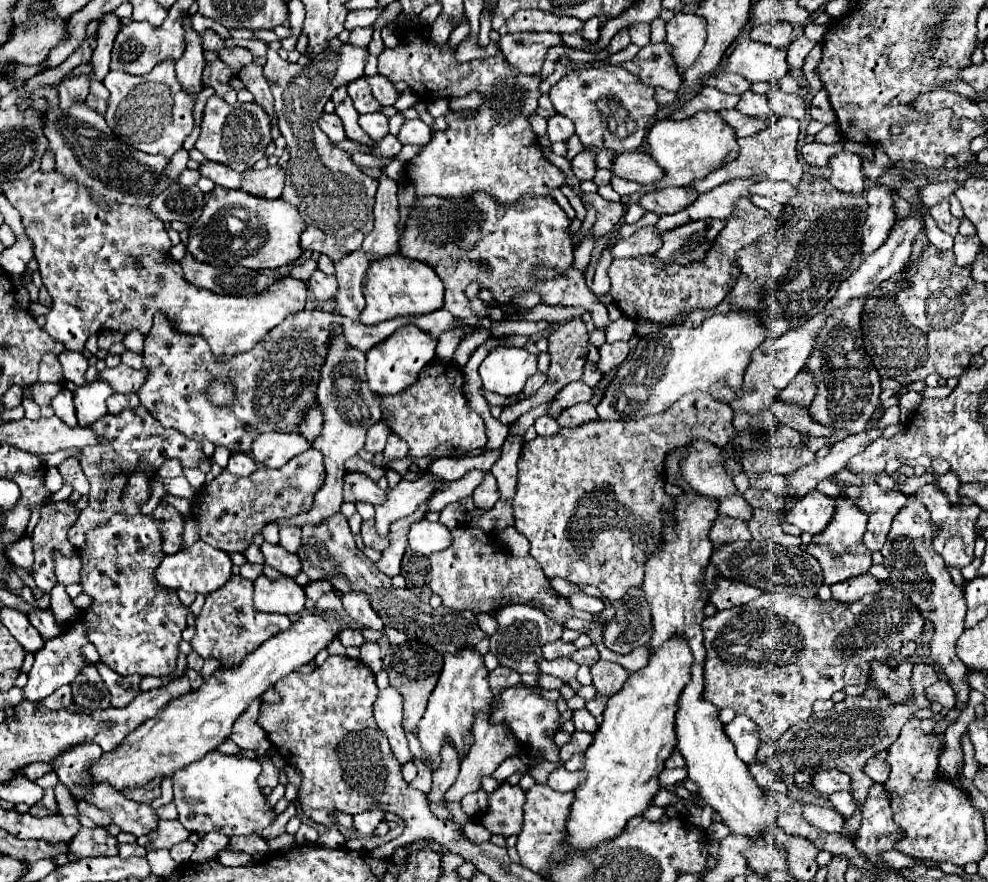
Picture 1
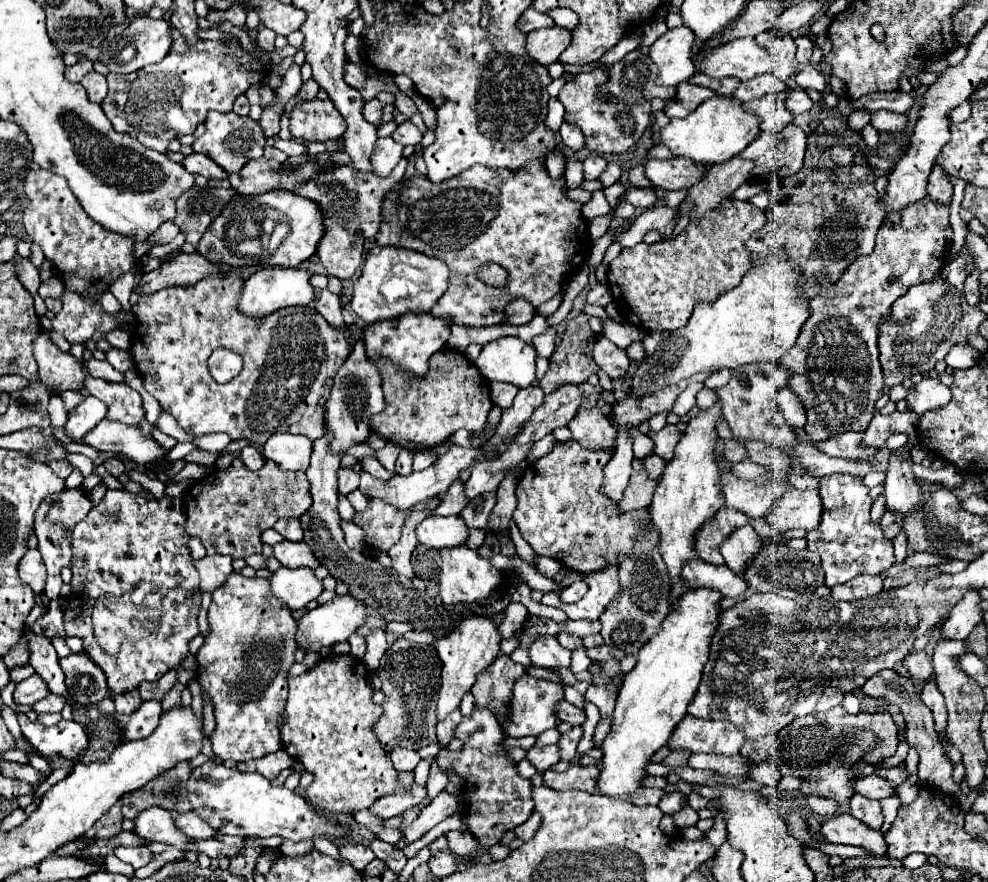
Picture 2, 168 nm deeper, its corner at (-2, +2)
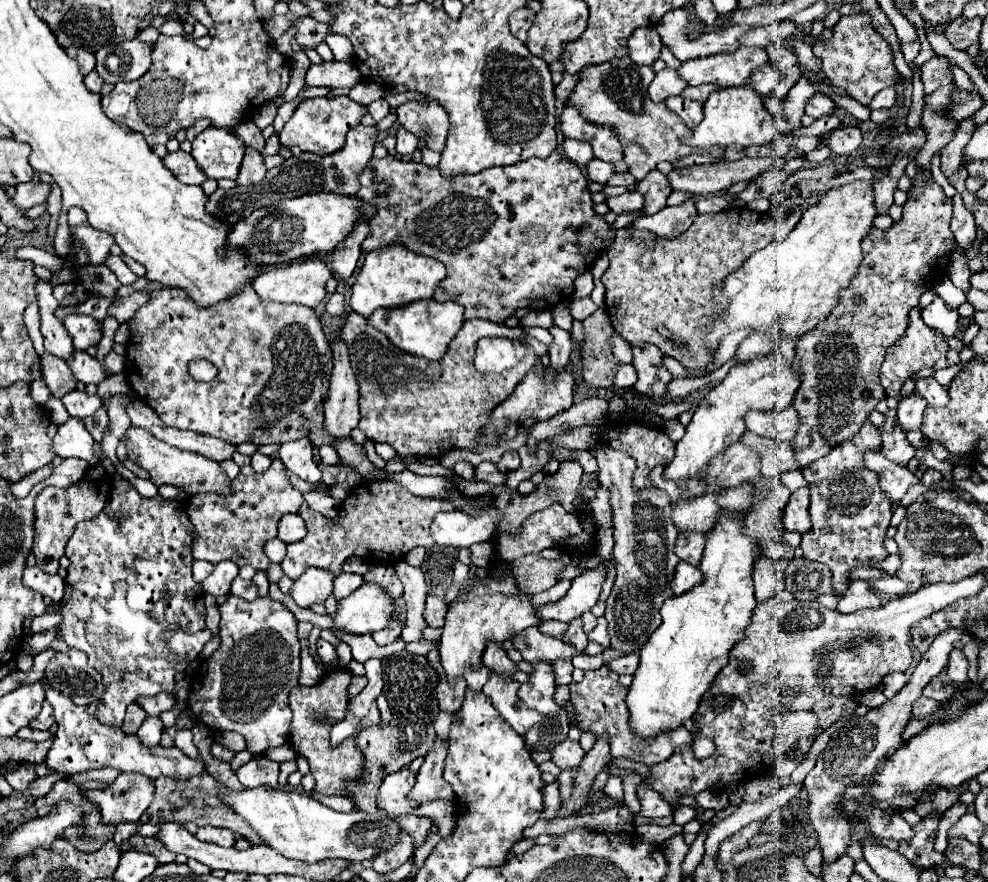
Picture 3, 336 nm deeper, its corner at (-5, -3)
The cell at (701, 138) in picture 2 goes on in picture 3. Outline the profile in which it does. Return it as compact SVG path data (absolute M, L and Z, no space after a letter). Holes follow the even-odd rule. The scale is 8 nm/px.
M750 84L742 88L720 88L704 102L704 120L692 130L692 136L684 142L694 148L710 148L710 146L732 146L738 144L742 148L752 144L768 144L774 138L772 116L768 108L762 104L762 96L750 88Z

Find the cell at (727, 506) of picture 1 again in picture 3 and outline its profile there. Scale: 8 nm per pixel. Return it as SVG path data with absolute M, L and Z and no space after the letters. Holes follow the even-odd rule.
M680 532L676 540L676 556L688 564L698 566L702 558L702 550L706 544L706 534L700 532Z

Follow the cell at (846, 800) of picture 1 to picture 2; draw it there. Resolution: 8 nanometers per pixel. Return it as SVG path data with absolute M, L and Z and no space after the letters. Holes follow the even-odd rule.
M853 795L849 801L849 811L855 819L859 819L861 823L865 823L873 829L881 829L881 825L883 825L883 813L881 813L879 801L865 799L861 795Z

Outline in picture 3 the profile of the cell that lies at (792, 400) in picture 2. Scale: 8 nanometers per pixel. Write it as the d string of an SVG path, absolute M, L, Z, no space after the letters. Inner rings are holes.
M792 406L782 412L752 410L746 414L746 428L758 436L768 436L778 442L790 442L798 430L798 414Z

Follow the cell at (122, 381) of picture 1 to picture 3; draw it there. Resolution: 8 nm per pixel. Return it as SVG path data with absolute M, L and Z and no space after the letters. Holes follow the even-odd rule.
M74 350L72 356L66 358L66 362L70 364L70 370L74 372L76 380L80 380L84 384L100 384L106 378L100 362L94 356L90 356L88 352Z

